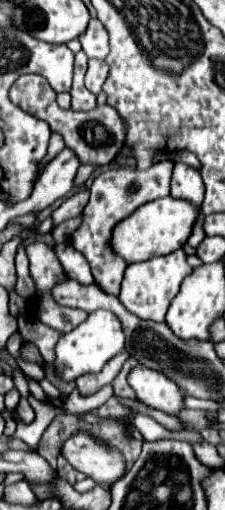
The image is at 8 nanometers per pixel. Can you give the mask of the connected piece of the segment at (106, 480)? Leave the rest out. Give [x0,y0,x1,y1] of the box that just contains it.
[61,430,127,486]

